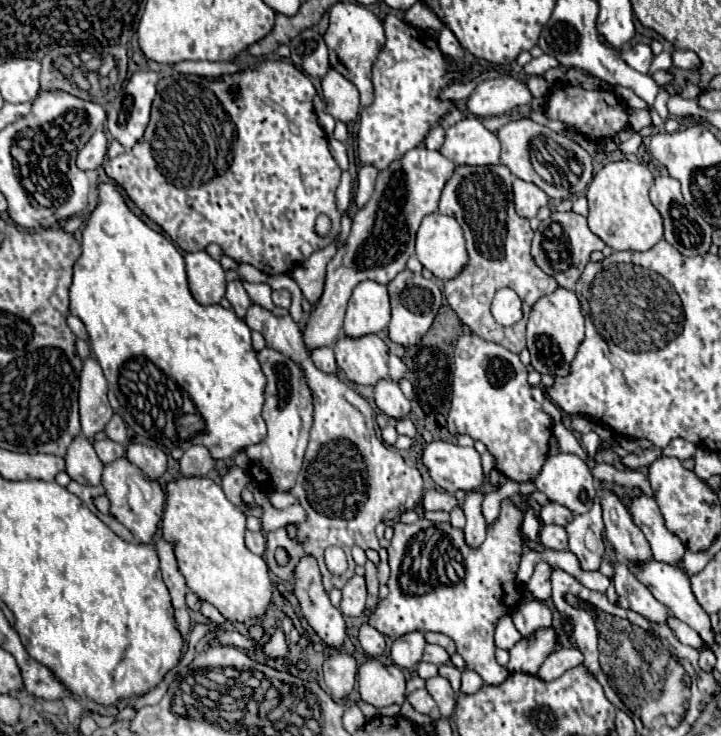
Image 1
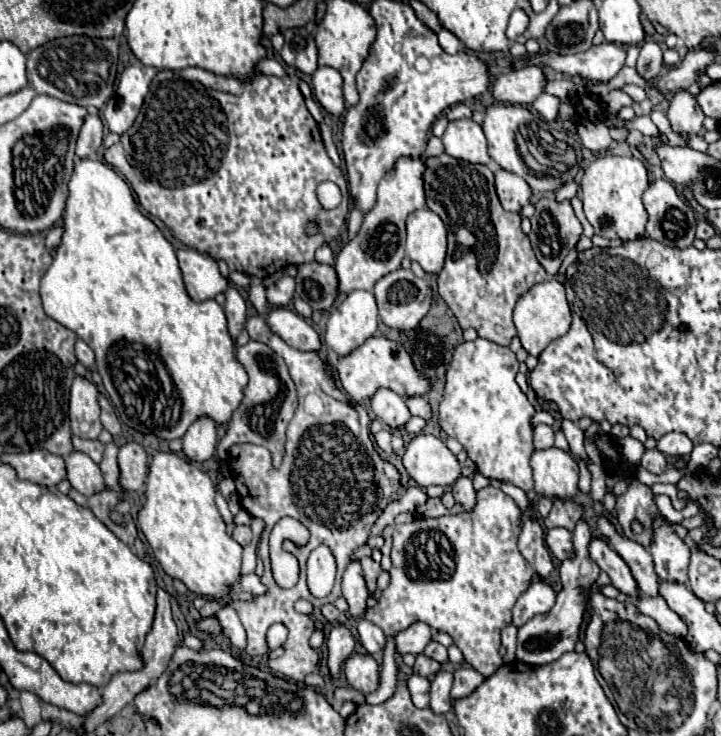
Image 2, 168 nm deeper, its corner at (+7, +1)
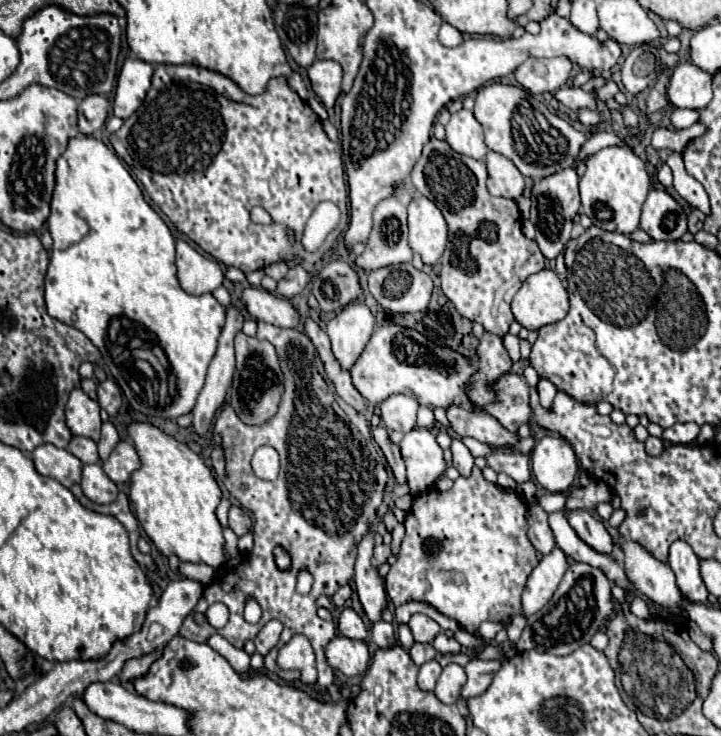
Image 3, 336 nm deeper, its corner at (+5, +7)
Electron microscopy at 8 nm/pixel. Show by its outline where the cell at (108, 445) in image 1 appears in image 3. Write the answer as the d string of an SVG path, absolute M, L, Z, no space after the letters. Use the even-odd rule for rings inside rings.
M74 435L70 439L70 445L68 445L68 451L72 455L76 455L82 463L100 463L100 457L98 457L98 447L92 439L88 437L78 437Z

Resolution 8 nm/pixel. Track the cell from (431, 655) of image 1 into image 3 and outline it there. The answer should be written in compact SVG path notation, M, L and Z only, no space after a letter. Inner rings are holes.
M440 631L438 635L436 635L436 639L434 639L434 649L438 651L438 653L442 653L442 655L446 655L446 653L458 653L458 643L456 643L456 639L454 637L448 637L444 631Z

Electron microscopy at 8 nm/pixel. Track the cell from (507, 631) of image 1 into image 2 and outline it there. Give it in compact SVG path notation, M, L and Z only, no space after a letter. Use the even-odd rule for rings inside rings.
M506 625L502 629L502 645L506 647L506 655L502 657L504 663L512 663L516 659L516 633L518 629L514 625Z

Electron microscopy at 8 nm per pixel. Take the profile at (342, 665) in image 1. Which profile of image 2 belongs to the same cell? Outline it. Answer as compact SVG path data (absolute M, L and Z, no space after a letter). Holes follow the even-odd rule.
M336 625L328 633L326 645L328 645L328 667L330 667L330 673L332 673L332 677L338 677L342 663L354 651L356 637L350 633L350 629L346 625Z

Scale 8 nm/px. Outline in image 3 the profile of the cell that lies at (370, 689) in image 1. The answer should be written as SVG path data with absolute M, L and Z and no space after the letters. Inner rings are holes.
M334 637L326 645L326 659L346 677L362 677L370 665L370 653L366 643L348 637Z

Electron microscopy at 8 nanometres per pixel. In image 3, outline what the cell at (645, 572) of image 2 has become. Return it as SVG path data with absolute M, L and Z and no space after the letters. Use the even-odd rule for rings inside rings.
M622 541L620 547L624 551L626 575L636 591L666 609L676 609L682 605L674 573L666 563L658 561L652 553L634 541Z

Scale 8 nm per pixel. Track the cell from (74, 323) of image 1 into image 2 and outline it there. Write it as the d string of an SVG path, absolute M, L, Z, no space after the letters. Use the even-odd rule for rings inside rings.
M78 339L78 341L76 341L76 357L78 357L78 361L80 361L84 367L88 367L88 369L96 371L94 351L92 351L92 349L82 341L82 339Z

